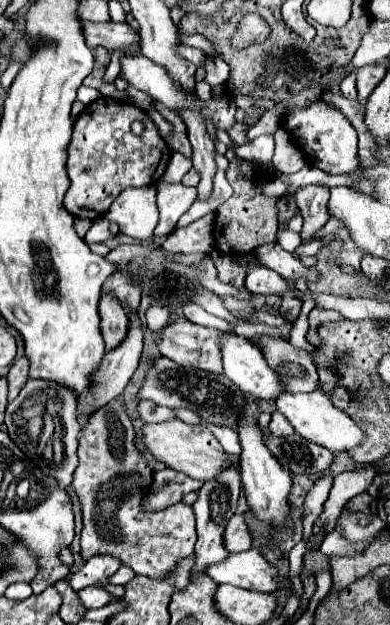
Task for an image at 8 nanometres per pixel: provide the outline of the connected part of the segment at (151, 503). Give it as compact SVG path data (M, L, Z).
M164 468L160 472L154 472L150 490L142 498L142 508L146 512L164 510L170 504L178 504L184 494L198 490L198 486L202 486L202 482L198 482L194 478L188 478L188 476L184 476L176 470Z

